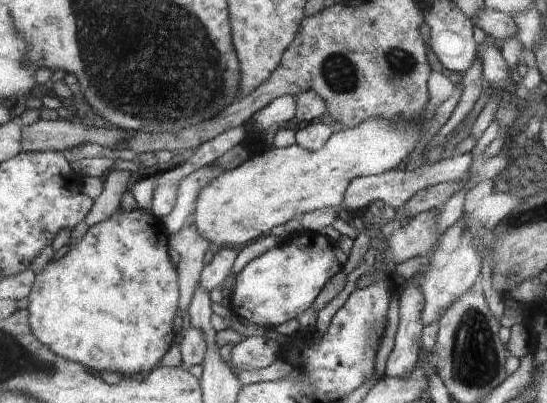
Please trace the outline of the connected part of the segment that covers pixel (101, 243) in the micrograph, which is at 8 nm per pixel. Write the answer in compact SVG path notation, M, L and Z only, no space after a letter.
M120 207L120 211L116 211L116 215L112 215L108 221L100 221L98 225L89 228L83 240L72 248L61 260L49 264L37 275L34 291L29 297L31 302L29 310L31 313L31 325L35 331L36 337L44 343L52 347L52 351L56 351L58 355L64 355L66 359L72 359L76 363L82 363L90 371L101 375L104 371L118 371L125 377L136 377L140 373L152 373L156 367L162 365L164 357L171 351L176 341L176 329L174 329L174 321L176 316L180 315L181 305L181 285L180 273L172 261L170 255L171 236L165 218L157 216L151 210L144 210L141 207L131 211L127 211Z

